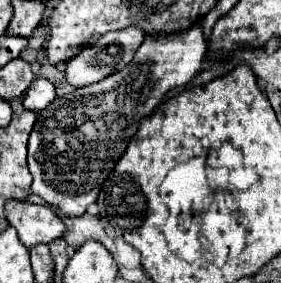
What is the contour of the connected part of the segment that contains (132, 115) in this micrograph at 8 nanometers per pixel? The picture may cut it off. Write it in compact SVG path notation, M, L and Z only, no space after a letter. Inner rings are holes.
M199 25L183 31L183 35L149 35L135 53L137 59L133 59L123 71L95 85L79 87L57 97L39 113L29 137L29 171L33 175L31 191L43 197L49 205L59 207L65 215L83 215L87 205L97 201L103 181L115 169L115 163L121 159L127 143L137 133L139 121L155 111L169 89L185 85L197 75L205 53L207 41ZM45 121L47 125L57 121L57 127L63 131L67 131L67 123L75 125L73 131L77 133L65 143L65 151L59 151L59 137L45 137L51 131L45 127Z

